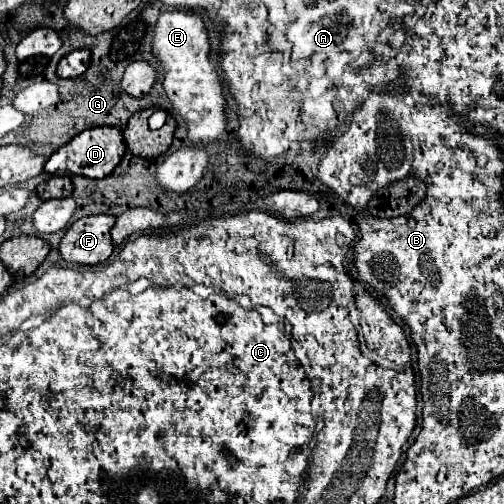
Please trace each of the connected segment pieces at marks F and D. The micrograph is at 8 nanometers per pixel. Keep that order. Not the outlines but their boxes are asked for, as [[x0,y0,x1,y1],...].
[[59,215,115,265],[45,127,125,179]]

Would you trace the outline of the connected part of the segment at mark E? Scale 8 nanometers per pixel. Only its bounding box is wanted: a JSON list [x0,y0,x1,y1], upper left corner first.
[151,9,225,147]

